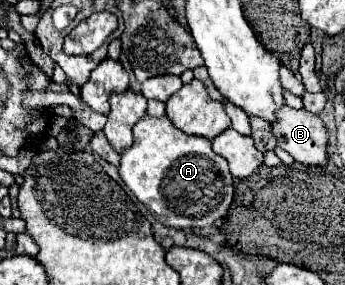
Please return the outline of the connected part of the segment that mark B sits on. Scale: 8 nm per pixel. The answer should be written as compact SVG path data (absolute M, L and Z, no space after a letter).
M282 106L276 120L272 134L296 164L306 168L324 168L328 164L328 130L316 114Z

